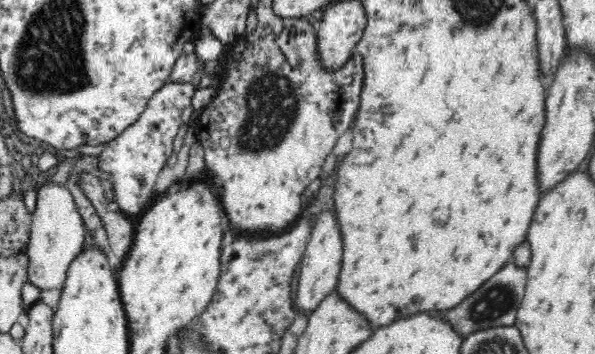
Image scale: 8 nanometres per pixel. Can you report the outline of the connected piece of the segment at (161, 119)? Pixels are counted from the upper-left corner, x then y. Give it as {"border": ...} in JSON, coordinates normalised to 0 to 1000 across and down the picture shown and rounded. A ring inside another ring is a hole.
{"border":[[[277,234],[257,266],[239,325],[200,384],[176,404],[175,424],[163,441],[165,480],[187,492],[183,520],[193,545],[192,568],[210,610],[230,607],[254,571],[264,500],[291,435],[291,395],[308,347],[308,314],[321,294],[328,257],[323,234]]]}

